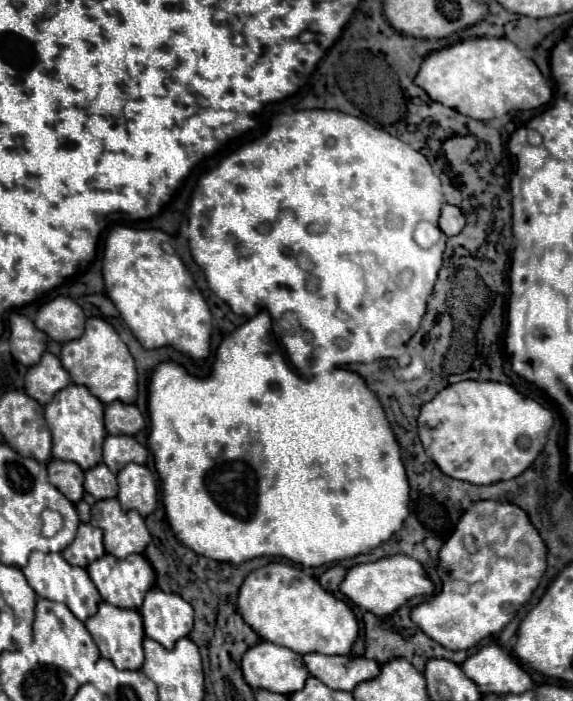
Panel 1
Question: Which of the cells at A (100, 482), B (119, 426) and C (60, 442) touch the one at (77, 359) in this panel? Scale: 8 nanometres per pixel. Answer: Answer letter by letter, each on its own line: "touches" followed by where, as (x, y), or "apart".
A: apart
B: touches (120, 402)
C: touches (89, 391)

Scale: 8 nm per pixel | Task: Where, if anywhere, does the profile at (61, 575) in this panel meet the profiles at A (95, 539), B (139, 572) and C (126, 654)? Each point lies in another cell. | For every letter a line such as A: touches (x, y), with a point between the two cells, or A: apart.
A: touches (70, 563)
B: touches (92, 581)
C: touches (95, 612)

